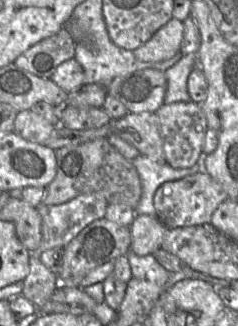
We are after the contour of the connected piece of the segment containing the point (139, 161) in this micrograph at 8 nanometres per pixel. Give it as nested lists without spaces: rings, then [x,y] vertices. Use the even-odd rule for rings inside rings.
[[[115,134],[107,137],[108,142],[125,158],[131,160],[136,168],[142,187],[140,201],[135,213],[155,216],[153,196],[156,189],[164,182],[178,180],[202,170],[201,164],[189,168],[173,168],[169,164],[159,164],[146,156]]]

